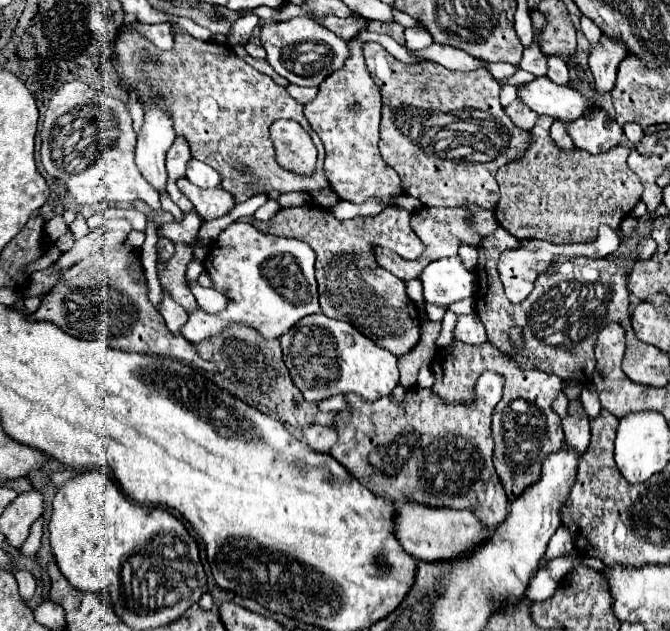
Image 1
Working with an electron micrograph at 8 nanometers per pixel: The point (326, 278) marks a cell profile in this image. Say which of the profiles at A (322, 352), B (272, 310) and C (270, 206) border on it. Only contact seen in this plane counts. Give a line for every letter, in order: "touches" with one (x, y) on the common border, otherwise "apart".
A: touches (360, 333)
B: touches (308, 245)
C: touches (268, 219)

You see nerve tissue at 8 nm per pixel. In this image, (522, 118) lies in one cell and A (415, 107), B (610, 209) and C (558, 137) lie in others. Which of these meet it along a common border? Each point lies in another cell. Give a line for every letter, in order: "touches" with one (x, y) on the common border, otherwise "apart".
A: touches (513, 123)
B: touches (535, 123)
C: apart

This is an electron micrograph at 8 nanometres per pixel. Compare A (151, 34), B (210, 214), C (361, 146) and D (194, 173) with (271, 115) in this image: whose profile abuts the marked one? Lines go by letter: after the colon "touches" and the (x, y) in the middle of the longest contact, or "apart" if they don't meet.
A: touches (152, 43)
B: touches (230, 193)
C: touches (312, 128)
D: touches (212, 167)

